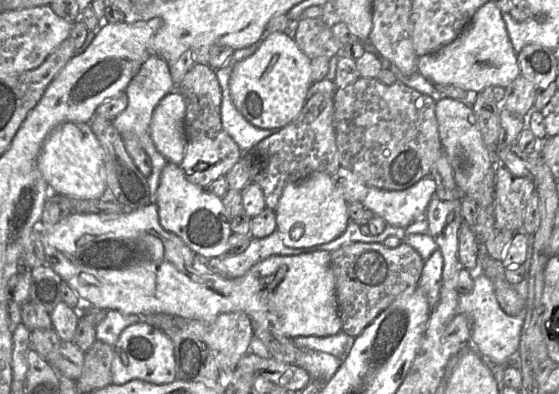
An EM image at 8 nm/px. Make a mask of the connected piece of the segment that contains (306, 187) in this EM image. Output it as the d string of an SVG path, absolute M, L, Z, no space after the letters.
M316 172L287 184L275 211L277 230L290 248L307 248L328 243L341 236L348 225L348 203L333 183L331 175Z

